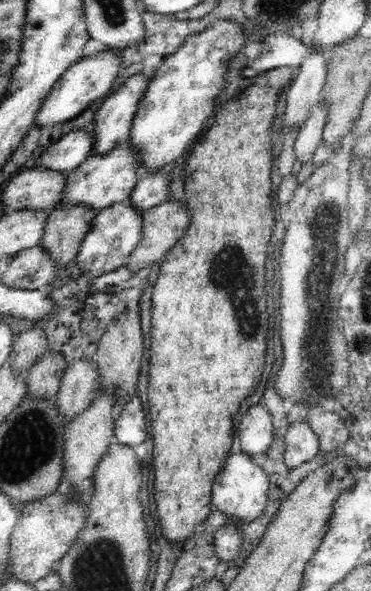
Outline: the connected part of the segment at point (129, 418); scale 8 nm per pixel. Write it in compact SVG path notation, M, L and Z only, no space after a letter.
M133 394L124 402L124 406L116 411L116 421L114 422L114 435L118 444L135 447L147 438L147 420L141 398Z

